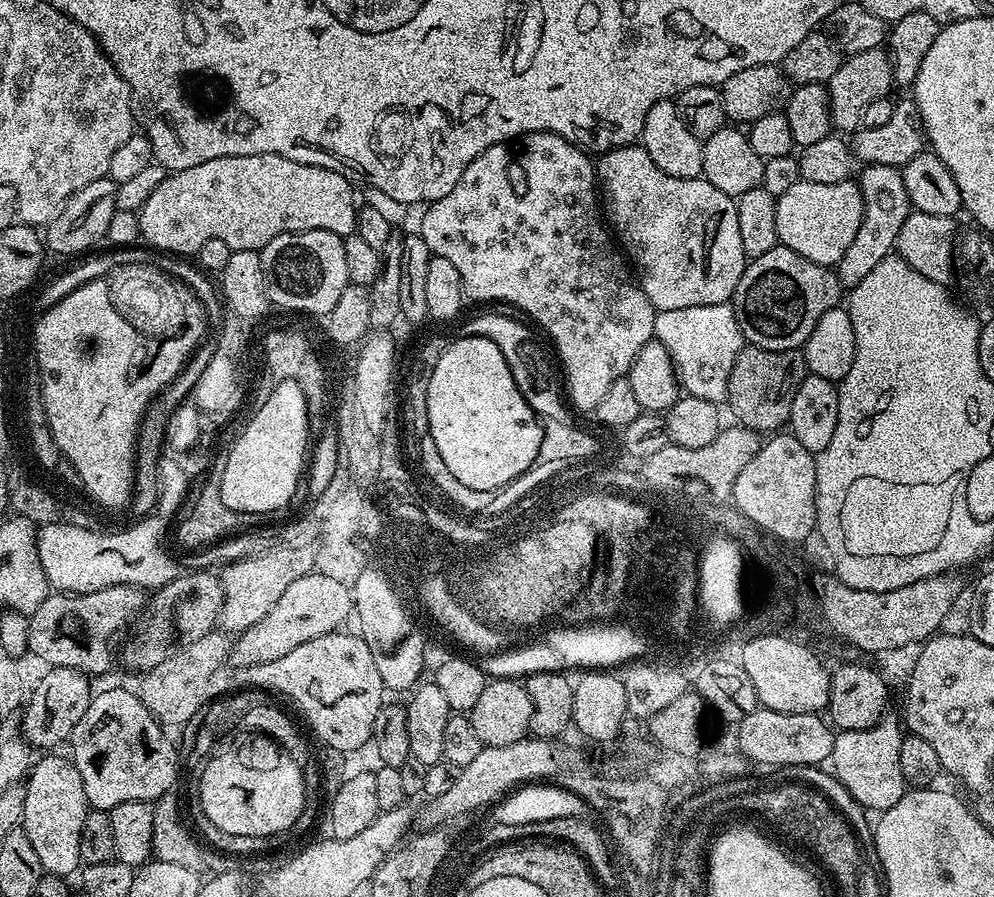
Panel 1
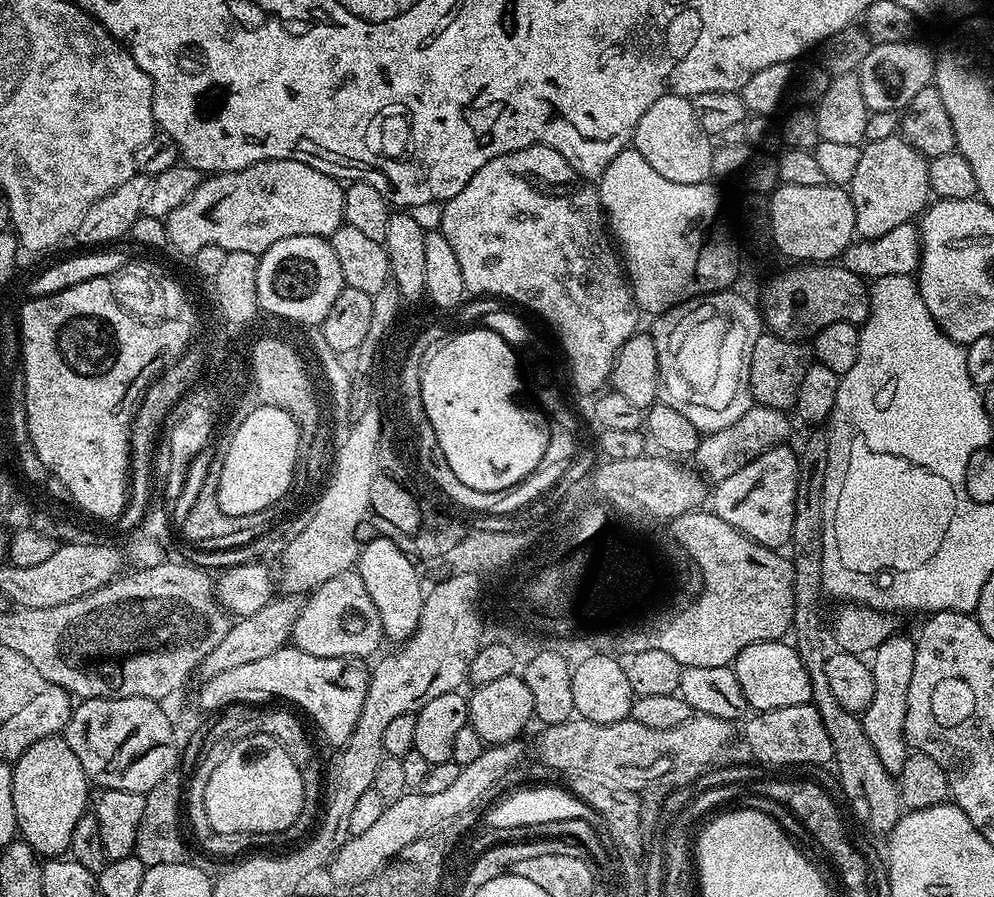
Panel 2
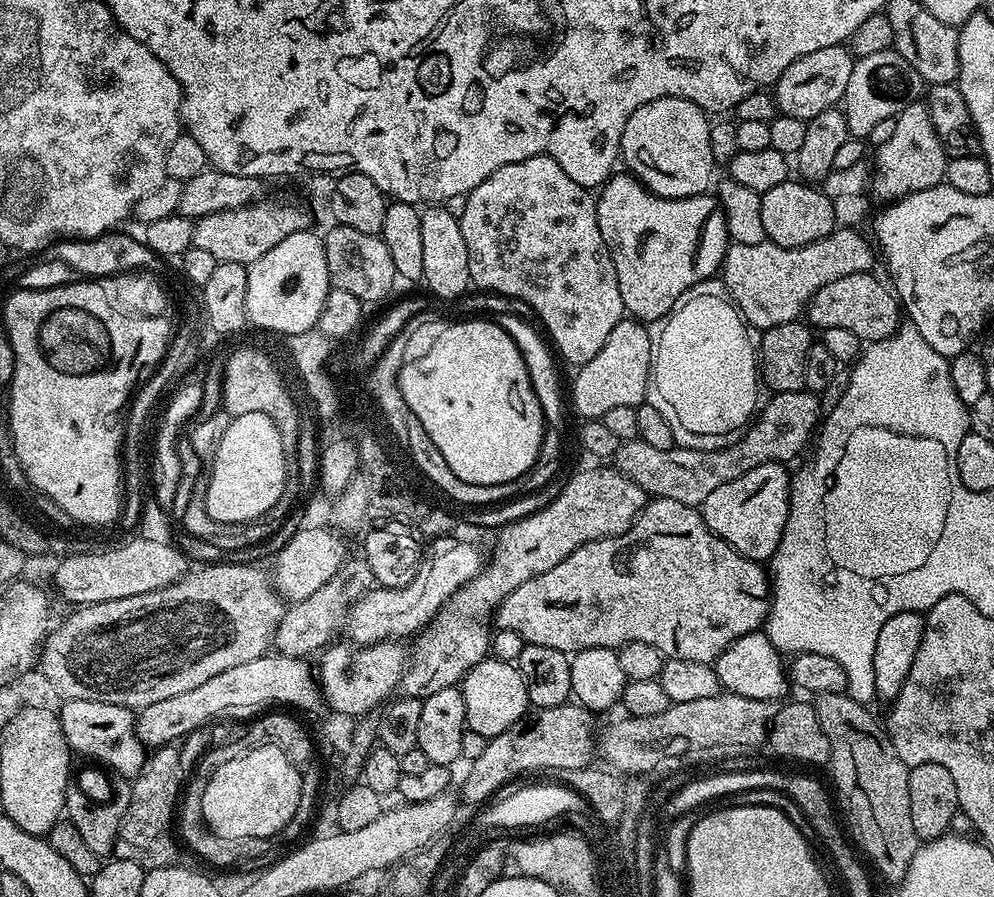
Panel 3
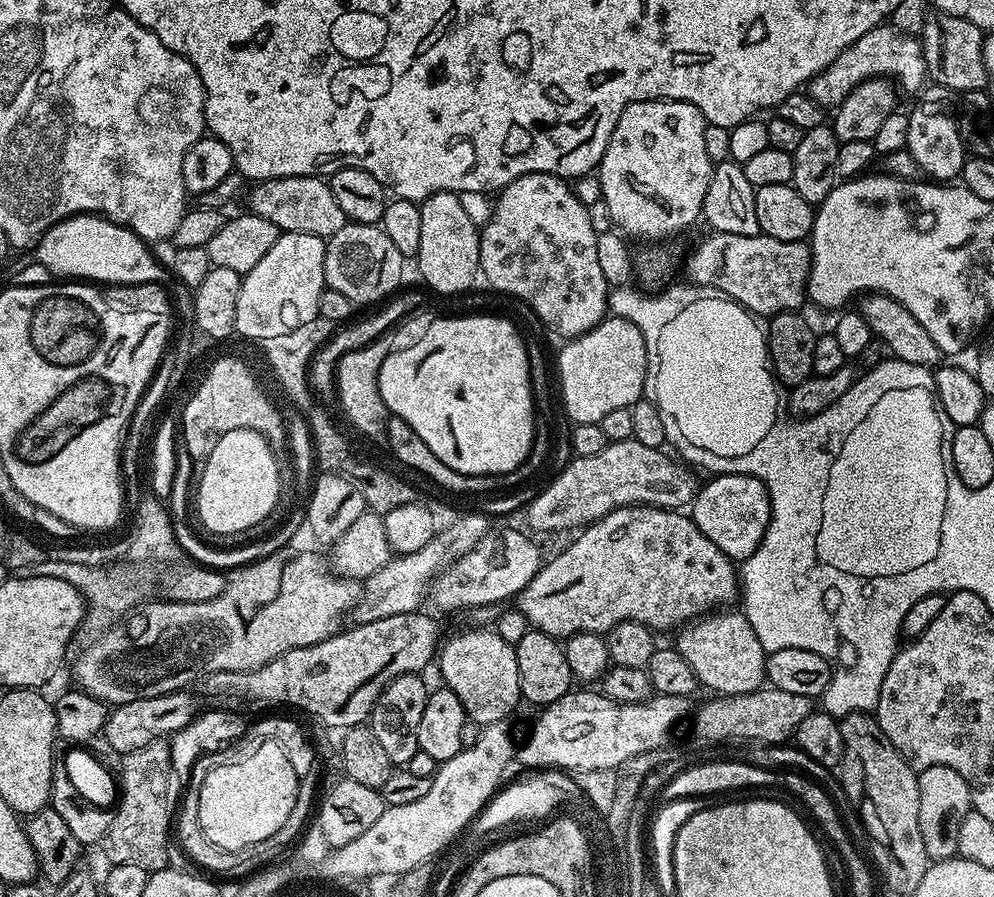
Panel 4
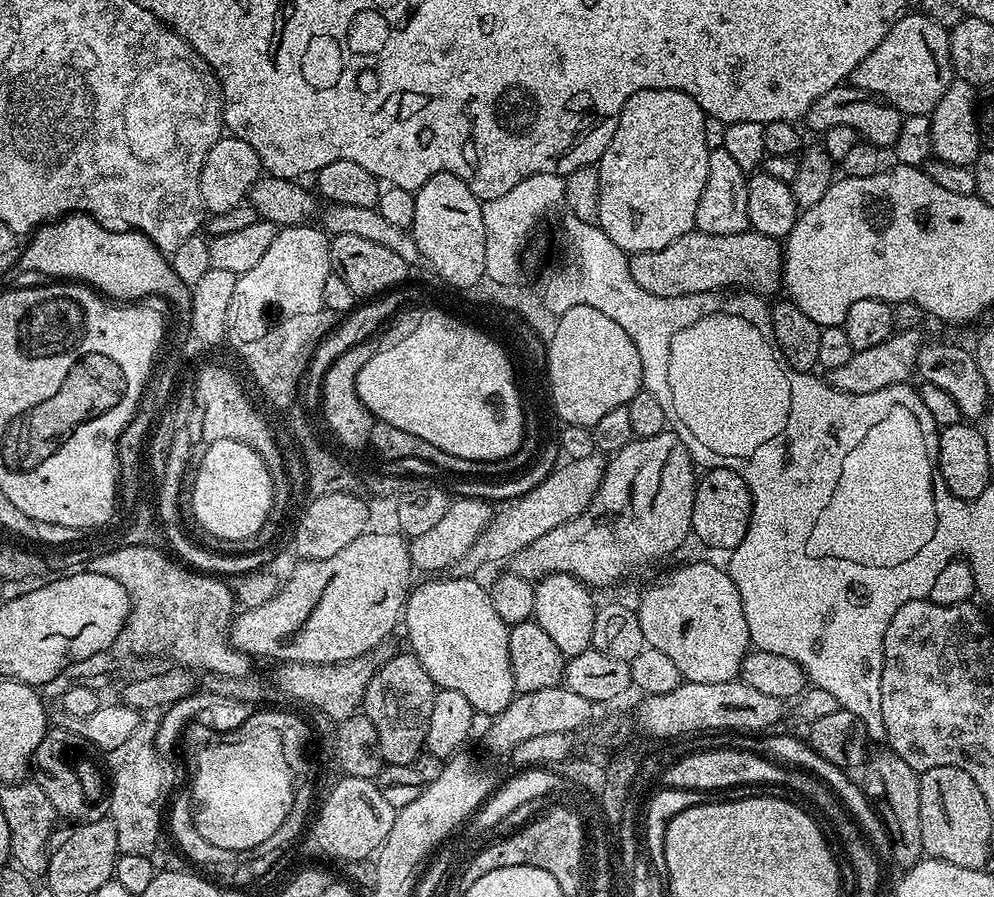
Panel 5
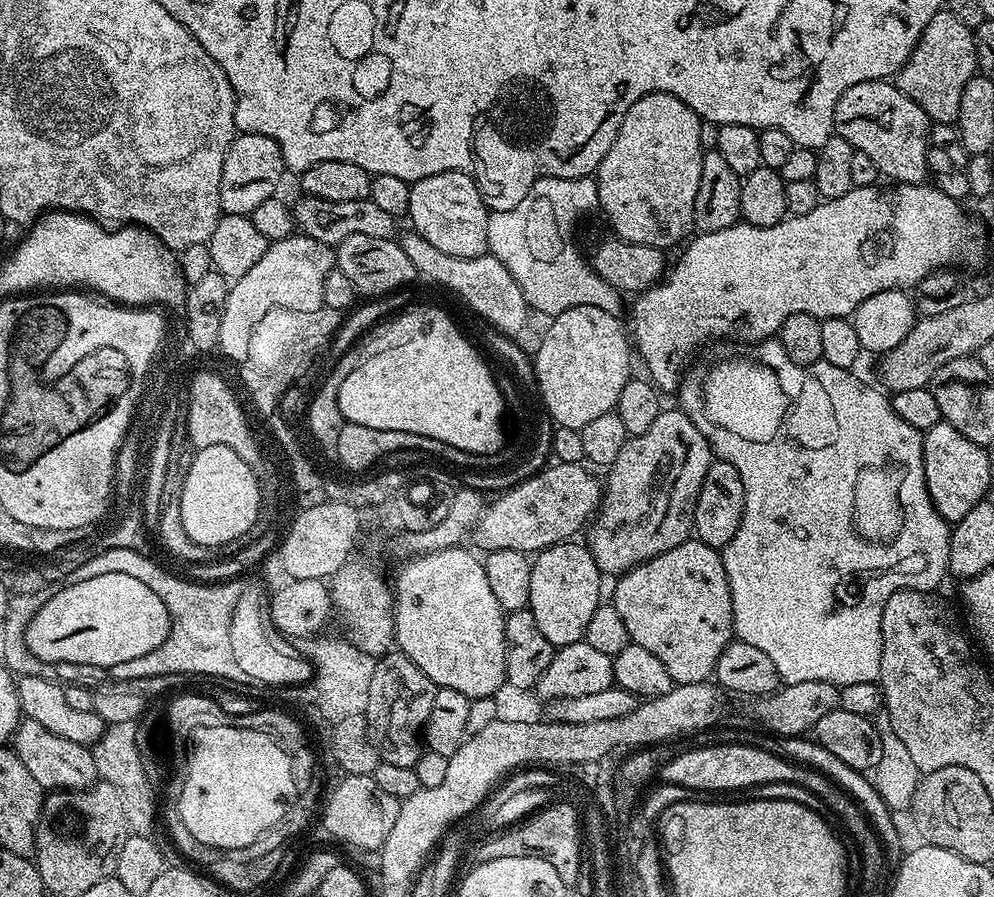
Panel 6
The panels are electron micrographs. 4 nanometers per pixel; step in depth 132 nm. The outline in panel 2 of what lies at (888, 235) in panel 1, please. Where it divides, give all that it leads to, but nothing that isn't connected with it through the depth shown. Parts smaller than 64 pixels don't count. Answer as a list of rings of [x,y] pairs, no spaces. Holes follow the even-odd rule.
[[[899,134],[867,141],[861,147],[854,178],[846,186],[856,207],[854,222],[859,239],[882,238],[882,234],[890,234],[894,226],[915,221],[927,209],[932,190],[928,181],[928,162],[927,156],[914,150]]]

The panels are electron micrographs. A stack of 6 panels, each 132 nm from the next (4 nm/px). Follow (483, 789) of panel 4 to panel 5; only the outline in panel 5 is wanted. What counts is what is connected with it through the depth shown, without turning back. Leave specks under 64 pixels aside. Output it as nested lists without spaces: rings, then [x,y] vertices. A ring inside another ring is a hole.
[[[566,687],[550,690],[534,690],[521,692],[506,706],[506,710],[495,717],[490,730],[484,735],[483,743],[488,744],[492,752],[510,754],[522,742],[530,742],[530,738],[538,738],[538,734],[574,733],[577,725],[593,719],[594,705],[591,700],[582,698],[582,694],[574,694],[574,690]]]

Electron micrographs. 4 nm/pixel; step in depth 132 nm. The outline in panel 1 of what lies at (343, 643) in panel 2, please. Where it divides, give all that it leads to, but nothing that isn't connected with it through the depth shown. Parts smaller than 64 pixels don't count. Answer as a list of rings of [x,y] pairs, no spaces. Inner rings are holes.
[[[313,570],[307,574],[301,574],[290,583],[288,592],[282,593],[282,598],[278,599],[261,621],[239,633],[235,642],[240,645],[240,660],[274,662],[272,656],[282,658],[280,652],[290,654],[294,646],[302,646],[302,642],[310,642],[310,638],[337,631],[343,625],[340,623],[348,615],[353,615],[351,587]]]

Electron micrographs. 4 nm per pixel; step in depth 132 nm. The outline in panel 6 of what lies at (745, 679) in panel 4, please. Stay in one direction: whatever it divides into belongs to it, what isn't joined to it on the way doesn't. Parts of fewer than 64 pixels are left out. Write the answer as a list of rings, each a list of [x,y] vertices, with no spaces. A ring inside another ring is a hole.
[[[689,538],[674,550],[658,554],[637,568],[623,573],[616,584],[616,593],[610,596],[622,622],[626,622],[628,639],[659,658],[670,674],[673,685],[702,684],[715,673],[716,663],[734,639],[732,631],[732,595],[724,569],[724,557],[719,551],[706,546],[701,540]]]

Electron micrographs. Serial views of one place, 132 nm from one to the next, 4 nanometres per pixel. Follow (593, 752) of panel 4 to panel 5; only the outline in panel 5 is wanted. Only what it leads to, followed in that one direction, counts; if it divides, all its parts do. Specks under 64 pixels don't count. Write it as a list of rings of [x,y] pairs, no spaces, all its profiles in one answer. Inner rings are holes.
[[[743,678],[713,684],[685,682],[678,686],[678,690],[670,690],[670,694],[644,696],[641,701],[634,712],[635,720],[644,724],[644,728],[655,733],[662,742],[671,741],[671,736],[684,736],[687,732],[716,732],[719,728],[760,734],[775,729],[786,708],[785,701],[770,698],[770,694],[761,694]]]

